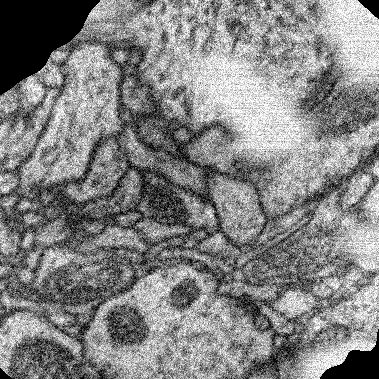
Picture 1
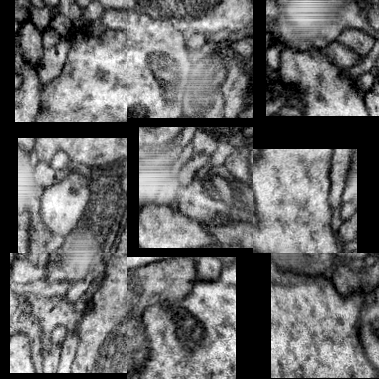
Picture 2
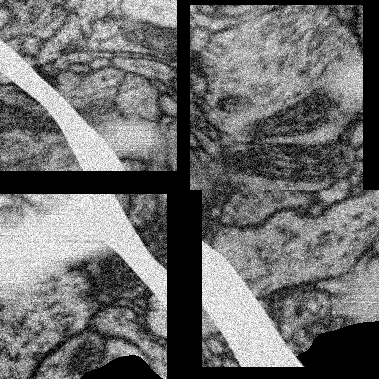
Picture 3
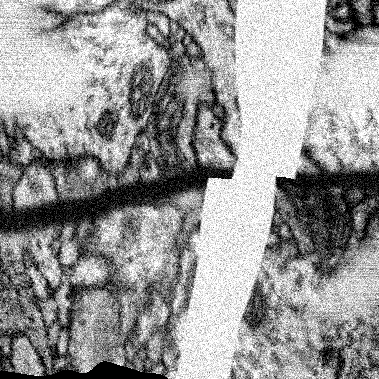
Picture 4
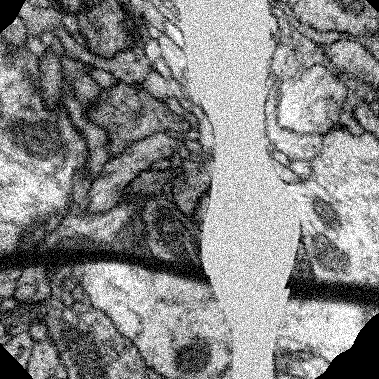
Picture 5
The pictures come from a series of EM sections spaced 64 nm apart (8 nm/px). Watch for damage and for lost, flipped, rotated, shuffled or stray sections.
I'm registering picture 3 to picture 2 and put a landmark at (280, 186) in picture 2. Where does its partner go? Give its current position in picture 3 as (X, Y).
(275, 248)

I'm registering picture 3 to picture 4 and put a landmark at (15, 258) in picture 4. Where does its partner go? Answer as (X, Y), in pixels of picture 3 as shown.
(63, 20)

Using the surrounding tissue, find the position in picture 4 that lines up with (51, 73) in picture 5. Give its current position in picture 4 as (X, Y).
(162, 332)

